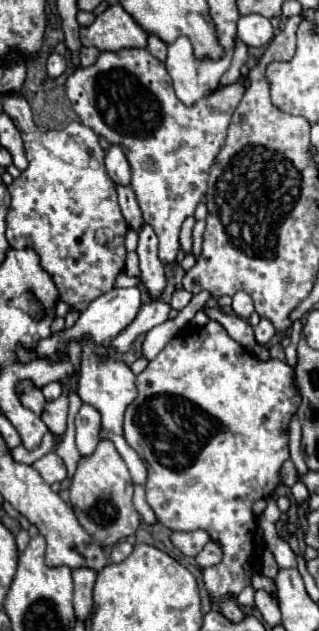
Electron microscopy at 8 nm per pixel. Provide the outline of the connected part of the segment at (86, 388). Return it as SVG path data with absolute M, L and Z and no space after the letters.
M82 341L82 369L80 369L80 381L78 381L78 395L84 403L90 403L100 411L104 431L122 435L124 411L138 395L134 385L134 373L130 371L128 365L110 359L106 347L98 347L98 345L92 345L90 341Z

